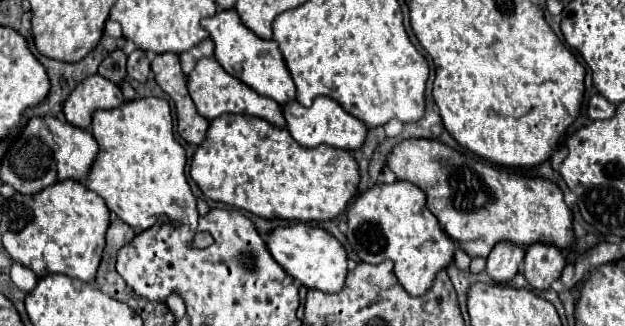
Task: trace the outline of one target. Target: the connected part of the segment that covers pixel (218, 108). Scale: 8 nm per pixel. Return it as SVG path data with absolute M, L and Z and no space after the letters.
M201 59L201 63L197 63L193 73L187 77L187 85L189 85L189 93L197 105L199 115L203 115L209 121L217 119L223 113L239 113L239 115L247 113L253 117L261 117L261 119L273 123L275 127L285 127L283 109L273 99L253 93L249 85L241 83L237 77L233 77L225 69L221 69L217 59Z

